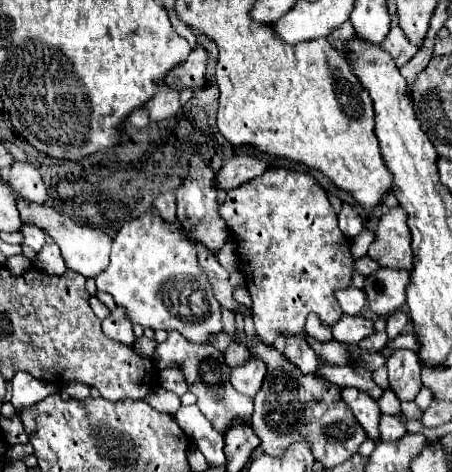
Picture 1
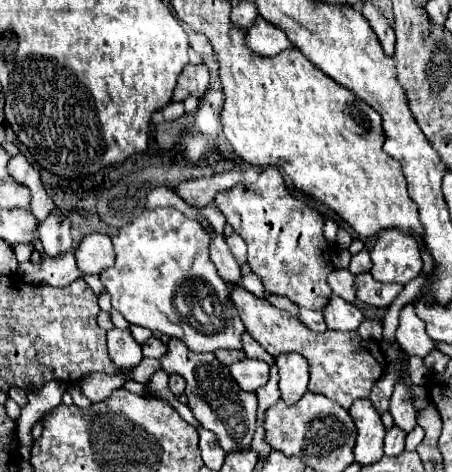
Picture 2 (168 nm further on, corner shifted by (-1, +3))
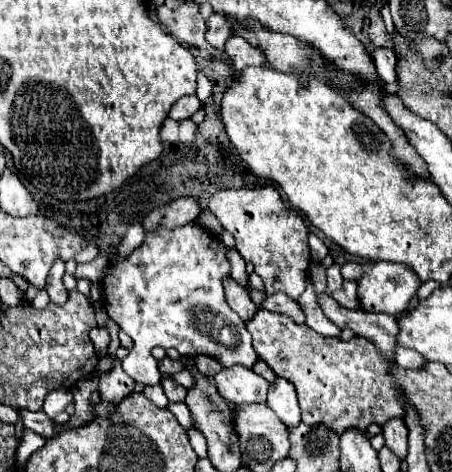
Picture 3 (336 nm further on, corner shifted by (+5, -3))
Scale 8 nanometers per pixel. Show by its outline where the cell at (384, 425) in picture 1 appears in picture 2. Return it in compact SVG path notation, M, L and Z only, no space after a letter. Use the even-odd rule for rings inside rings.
M390 428L384 438L384 454L400 456L400 452L404 452L404 436L406 434L400 432L400 428Z

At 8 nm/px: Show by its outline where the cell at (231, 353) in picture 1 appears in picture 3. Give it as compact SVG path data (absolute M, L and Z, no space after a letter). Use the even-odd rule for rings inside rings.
M196 356L196 366L198 366L198 370L202 372L202 374L206 374L206 376L214 376L214 374L218 374L218 370L222 370L224 366L216 360L216 358L208 358L208 356Z

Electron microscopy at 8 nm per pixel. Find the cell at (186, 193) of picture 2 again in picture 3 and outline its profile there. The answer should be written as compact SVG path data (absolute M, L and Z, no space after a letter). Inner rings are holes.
M192 196L176 198L172 202L168 202L166 206L152 210L144 218L144 228L146 228L146 232L152 232L152 230L156 230L156 226L166 226L166 228L186 226L188 222L194 222L198 218L198 212L200 212L198 198L192 198Z

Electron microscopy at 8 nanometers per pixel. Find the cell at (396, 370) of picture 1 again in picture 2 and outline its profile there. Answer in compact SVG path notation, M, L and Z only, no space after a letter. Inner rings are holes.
M398 384L394 386L390 414L394 418L394 426L404 430L406 434L416 428L416 412L412 408L412 396L408 396L408 388L398 388Z

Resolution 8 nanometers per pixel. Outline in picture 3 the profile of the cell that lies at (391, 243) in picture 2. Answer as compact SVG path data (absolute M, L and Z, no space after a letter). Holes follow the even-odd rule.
M372 262L368 274L358 280L358 298L368 312L386 312L398 316L410 304L420 288L420 278L398 262Z

